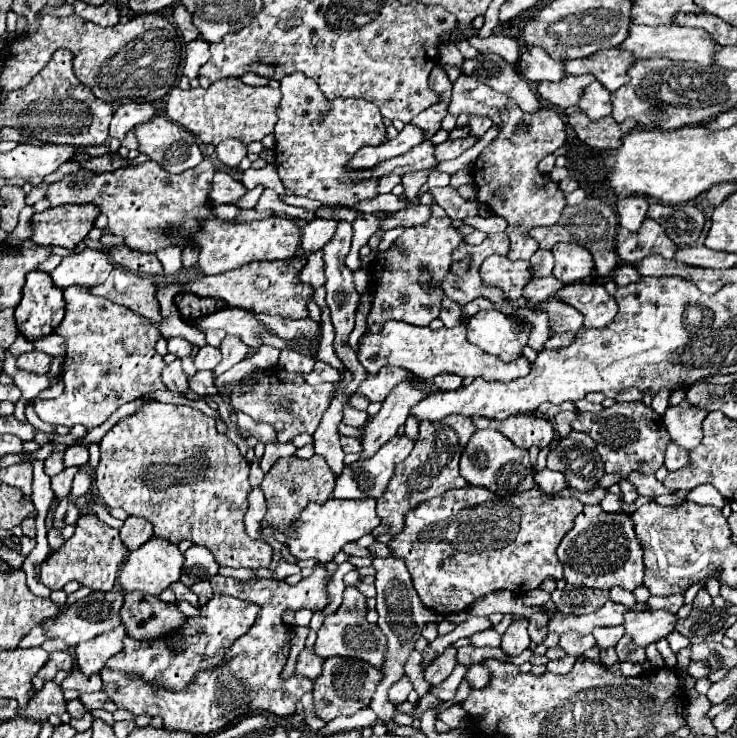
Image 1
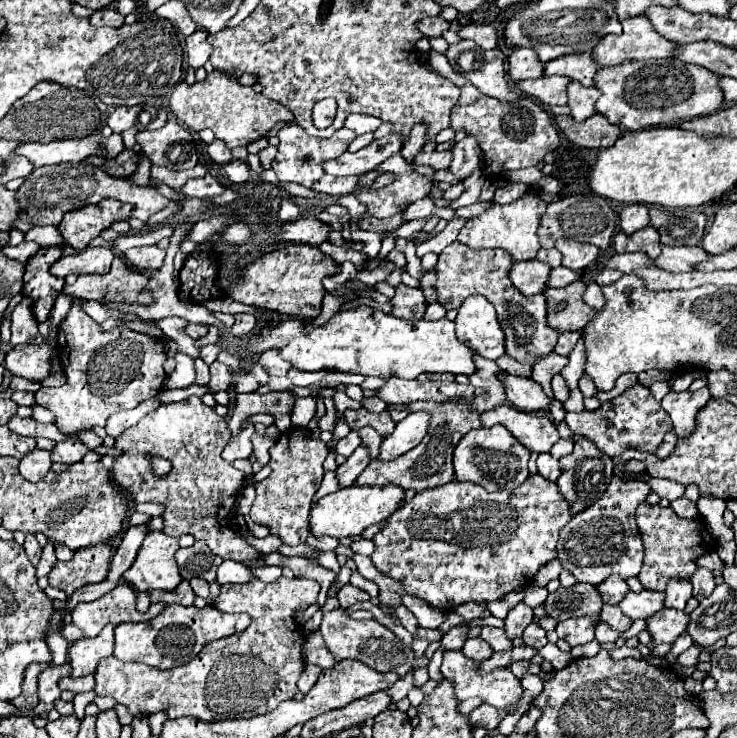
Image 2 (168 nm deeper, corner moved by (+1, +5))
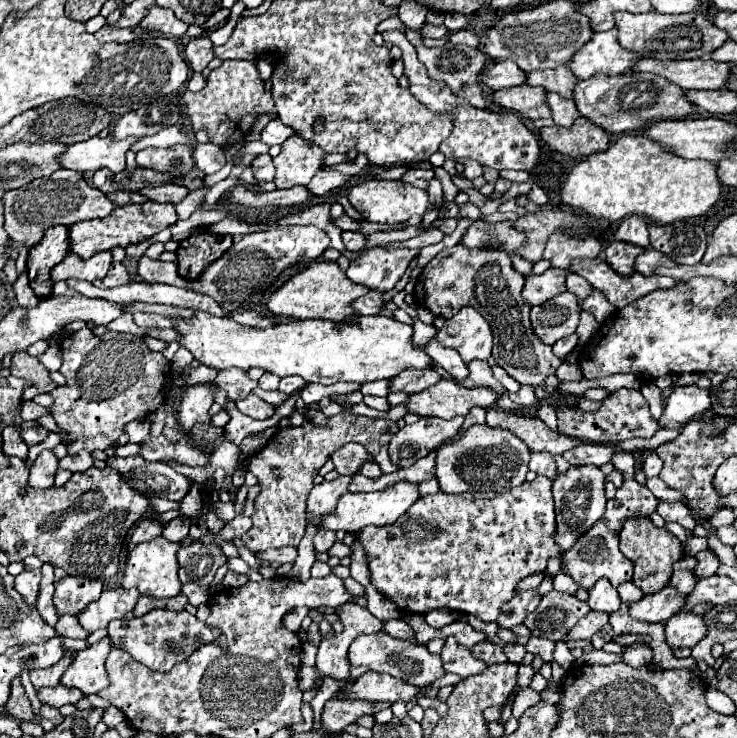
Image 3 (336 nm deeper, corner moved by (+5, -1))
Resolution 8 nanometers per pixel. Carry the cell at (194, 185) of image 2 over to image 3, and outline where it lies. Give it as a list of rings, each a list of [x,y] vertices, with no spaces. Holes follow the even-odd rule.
[[[161,184],[161,186],[153,186],[153,188],[143,188],[143,190],[139,190],[139,194],[153,202],[179,204],[189,194],[189,190],[183,186],[177,186],[177,184]]]

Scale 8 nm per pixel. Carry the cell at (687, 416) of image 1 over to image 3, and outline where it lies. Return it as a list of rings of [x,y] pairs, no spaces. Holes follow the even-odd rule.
[[[697,384],[679,386],[667,398],[667,406],[663,410],[663,416],[659,418],[659,424],[667,424],[669,428],[673,424],[685,424],[693,416],[703,414],[709,408],[711,408],[709,390],[699,388]]]

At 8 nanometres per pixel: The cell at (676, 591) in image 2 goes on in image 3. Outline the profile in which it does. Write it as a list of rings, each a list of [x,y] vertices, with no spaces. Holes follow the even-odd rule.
[[[677,570],[673,572],[673,578],[669,584],[673,584],[675,588],[681,588],[681,592],[691,592],[697,584],[697,576],[693,570]]]

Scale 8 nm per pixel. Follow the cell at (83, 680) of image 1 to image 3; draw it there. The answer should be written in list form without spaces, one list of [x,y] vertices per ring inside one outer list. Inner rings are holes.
[[[57,684],[53,688],[41,688],[37,692],[37,698],[43,704],[61,708],[63,704],[75,704],[75,702],[79,702],[83,696],[81,696],[81,692],[77,692],[77,688],[65,688],[63,684]]]

